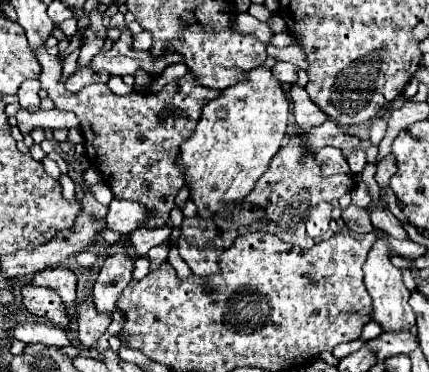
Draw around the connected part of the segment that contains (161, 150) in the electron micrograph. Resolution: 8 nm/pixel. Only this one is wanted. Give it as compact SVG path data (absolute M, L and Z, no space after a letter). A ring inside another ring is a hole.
M36 51L36 59L42 65L42 89L58 109L72 111L80 119L90 167L102 175L116 199L136 201L146 207L148 219L144 221L144 229L164 227L174 209L174 197L184 187L184 179L180 179L180 171L174 165L176 153L180 153L180 145L194 133L204 105L222 91L204 87L196 81L194 73L186 73L158 93L130 91L128 95L116 95L106 83L94 83L78 93L68 93L62 83L62 59L46 51Z

